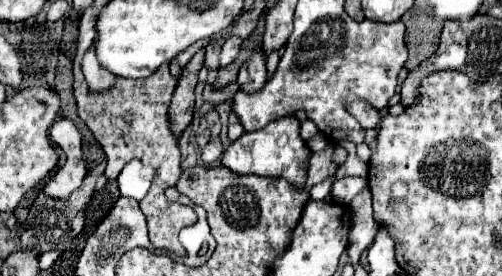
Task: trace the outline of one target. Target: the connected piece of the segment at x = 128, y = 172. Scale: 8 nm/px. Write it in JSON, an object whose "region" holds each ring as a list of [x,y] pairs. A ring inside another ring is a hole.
{"region":[[[132,160],[124,166],[124,170],[118,176],[118,186],[120,186],[120,194],[126,198],[134,198],[134,200],[142,200],[150,188],[150,166],[144,166],[138,160]]]}

